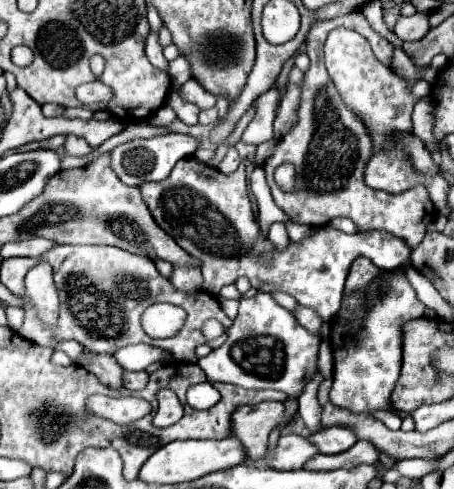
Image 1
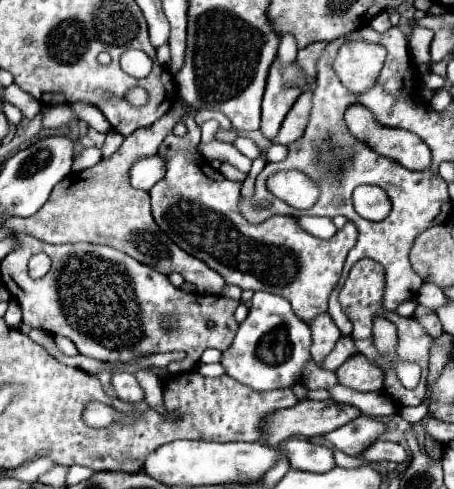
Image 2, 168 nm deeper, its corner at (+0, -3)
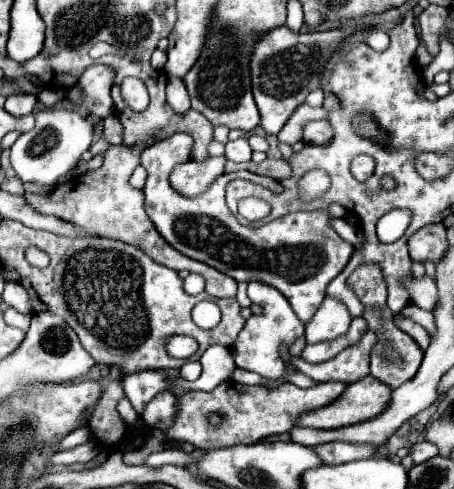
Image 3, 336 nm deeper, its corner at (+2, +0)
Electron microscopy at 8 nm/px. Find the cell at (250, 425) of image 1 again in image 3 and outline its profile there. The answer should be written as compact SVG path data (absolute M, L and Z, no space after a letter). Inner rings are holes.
M366 375L364 379L348 385L346 391L332 405L326 405L324 409L316 409L312 413L304 413L304 417L298 421L298 425L300 427L318 427L318 429L338 429L338 427L356 425L356 423L378 417L388 407L390 399L392 399L392 387L388 387L386 383L382 383L380 379L376 379L372 375Z

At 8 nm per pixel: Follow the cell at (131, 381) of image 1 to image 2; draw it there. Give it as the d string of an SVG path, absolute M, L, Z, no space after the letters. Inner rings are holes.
M148 368L138 370L134 376L144 390L144 400L148 404L154 404L154 408L158 408L158 412L162 412L164 408L162 408L162 382L160 382L160 378Z

